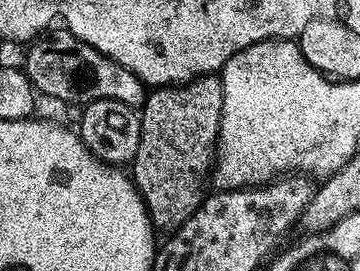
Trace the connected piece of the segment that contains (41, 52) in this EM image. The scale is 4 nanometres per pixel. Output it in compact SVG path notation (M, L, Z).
M59 32L53 37L41 36L28 53L26 72L36 91L54 95L72 107L83 107L91 101L102 99L114 99L118 103L126 103L133 107L143 106L146 86L138 79L138 75L134 75L134 71L102 55L102 51L98 51L90 43L80 41L72 33Z

